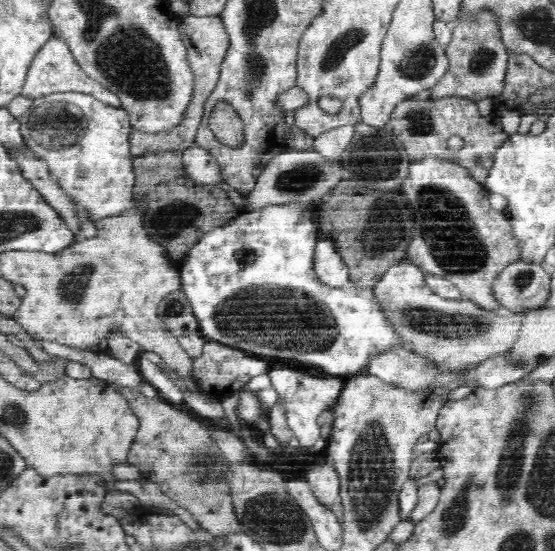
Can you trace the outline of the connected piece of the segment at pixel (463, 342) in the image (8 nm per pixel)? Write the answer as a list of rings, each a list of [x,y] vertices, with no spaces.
[[[407,259],[389,266],[373,285],[371,296],[377,301],[375,304],[381,308],[391,331],[399,338],[399,346],[421,356],[437,374],[449,374],[453,378],[474,370],[488,357],[509,352],[523,319],[523,313],[495,314],[469,300],[439,297],[427,286],[426,273]]]

